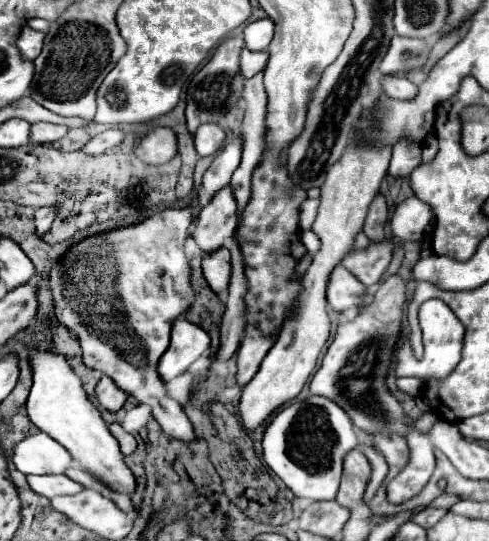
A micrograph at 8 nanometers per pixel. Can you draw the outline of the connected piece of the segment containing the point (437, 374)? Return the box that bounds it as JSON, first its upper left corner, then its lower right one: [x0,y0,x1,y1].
[396,300,463,382]

